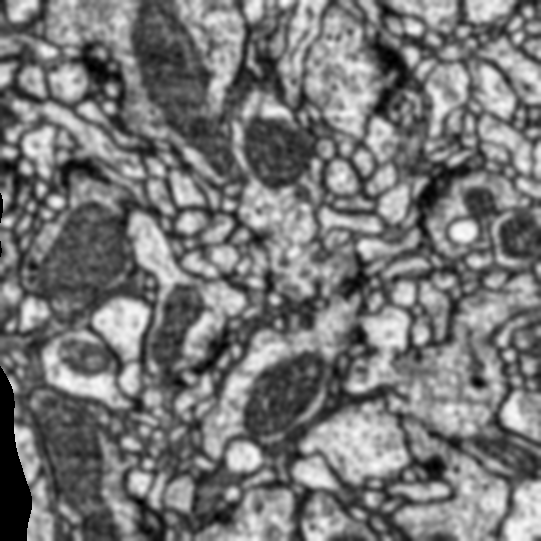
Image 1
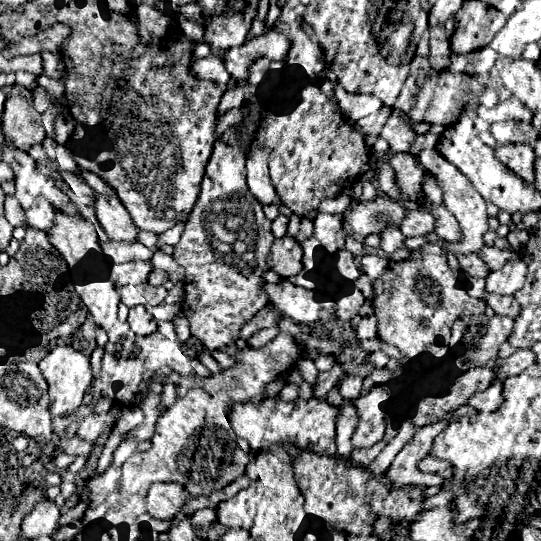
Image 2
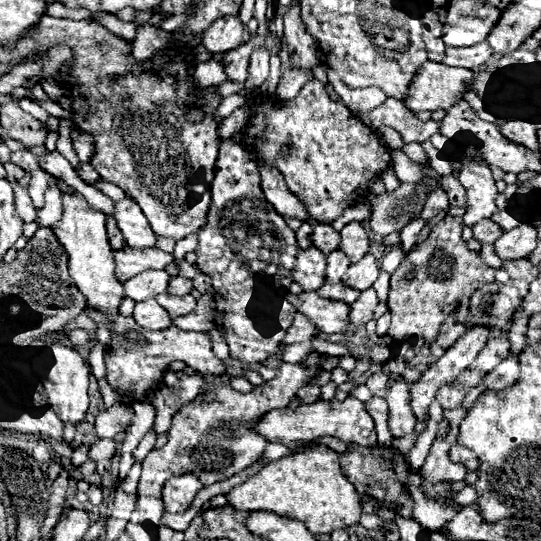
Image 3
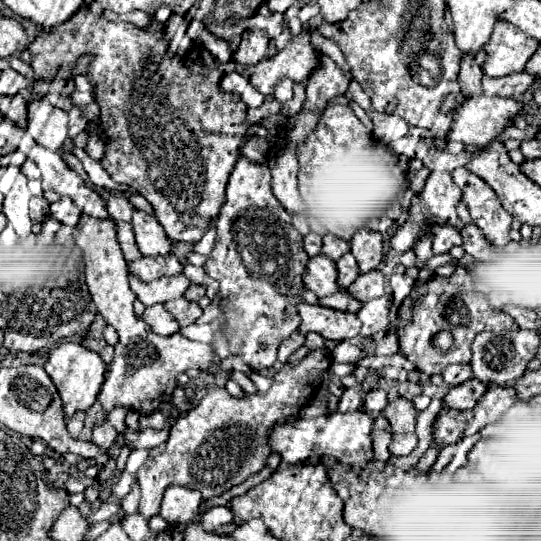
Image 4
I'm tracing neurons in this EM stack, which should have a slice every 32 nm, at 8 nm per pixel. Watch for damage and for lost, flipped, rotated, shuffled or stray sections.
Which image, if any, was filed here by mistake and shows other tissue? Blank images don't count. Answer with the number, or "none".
none

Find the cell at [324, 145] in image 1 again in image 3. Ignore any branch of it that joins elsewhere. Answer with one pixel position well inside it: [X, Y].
[303, 238]

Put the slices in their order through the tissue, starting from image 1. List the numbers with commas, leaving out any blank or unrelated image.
1, 4, 2, 3

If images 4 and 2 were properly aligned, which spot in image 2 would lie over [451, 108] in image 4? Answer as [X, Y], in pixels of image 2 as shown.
[421, 86]

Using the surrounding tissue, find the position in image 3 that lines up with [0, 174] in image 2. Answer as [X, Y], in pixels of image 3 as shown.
[11, 174]

